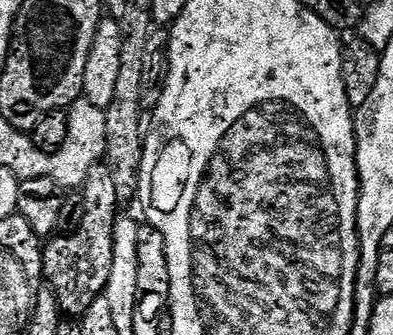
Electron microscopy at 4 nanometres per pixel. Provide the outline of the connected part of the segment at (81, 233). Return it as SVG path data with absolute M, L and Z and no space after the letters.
M100 162L91 168L88 180L81 188L86 200L85 219L73 233L56 235L42 251L42 273L46 283L53 289L60 311L71 318L79 318L97 298L104 295L108 277L111 276L114 252L114 224L119 217L115 180L108 163Z

